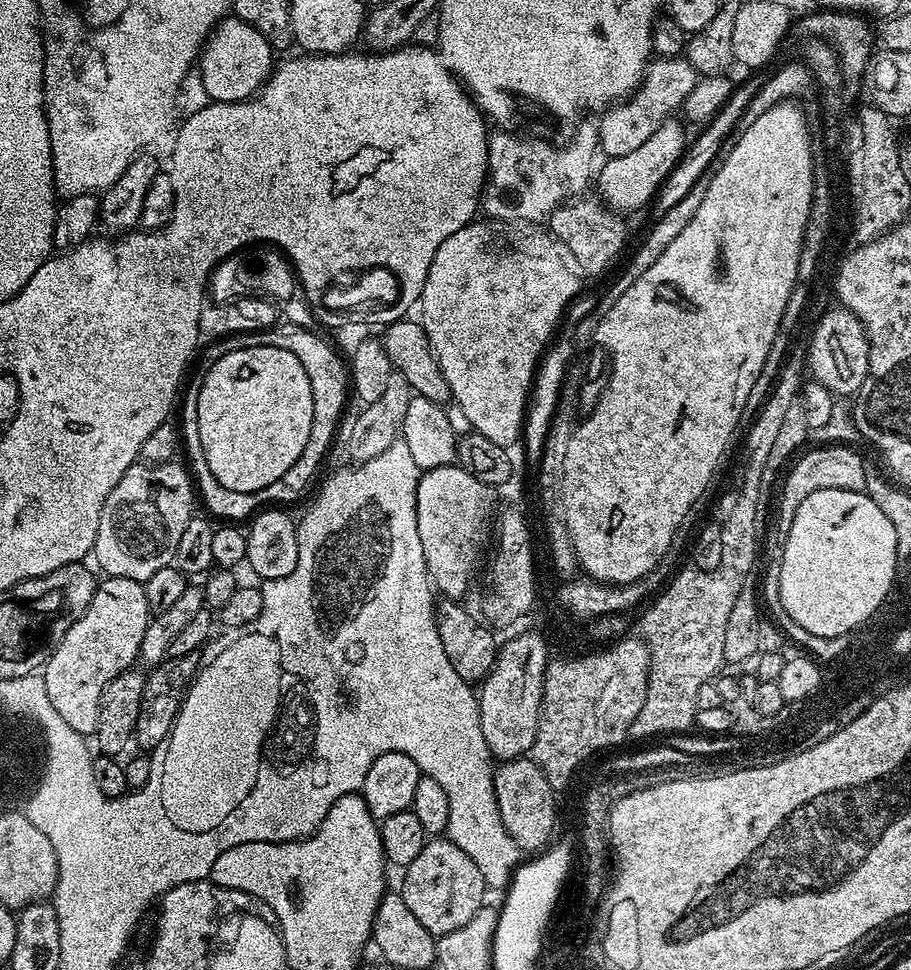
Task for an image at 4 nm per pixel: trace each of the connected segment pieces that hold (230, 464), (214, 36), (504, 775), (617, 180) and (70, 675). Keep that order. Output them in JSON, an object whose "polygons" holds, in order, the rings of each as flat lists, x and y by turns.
{"polygons":[[[265,344,234,350,218,358,218,362,214,362,214,366,210,366,203,373,198,394,198,438,202,438,202,450,206,458,206,466,210,466,210,474,214,474,214,478,218,478,218,482,226,486,226,490,257,492,270,486,270,482,278,482,278,478,285,476,294,466,294,462,302,458,302,450,306,450,306,442,310,438,310,426,313,422,314,394,310,394,310,378,306,378,306,370,302,370,302,362,298,362,298,358,290,354,290,350]],[[225,15,209,32,198,57,200,84,208,95,207,99,218,104,249,100,271,76,274,67,272,55,272,43,261,32,254,30,254,26,242,22,237,16]],[[531,758,503,761,493,771,492,785,498,802,500,817,504,828,510,834,512,841,517,844,524,854,536,854,553,839,552,831,556,828,556,796,557,793,550,786,546,774,539,768,536,761]],[[666,119,646,142,642,142,642,146,638,146,638,150,605,159,605,164,600,168,599,199,618,214,632,212,635,208,642,207,648,199,649,203,690,144,689,137,684,137,684,128,686,129,686,124,683,119]],[[110,576,97,583,94,598,90,598,90,606,86,606,84,613,68,627,60,643,53,647,48,663,42,669,46,694,54,710,58,710,58,714,62,714,62,718,70,725,70,730,78,730,78,734,85,738,95,733,102,690,106,690,108,683,118,678,118,674,129,671,137,663,142,646,142,634,146,634,149,619,146,590,141,581]]]}

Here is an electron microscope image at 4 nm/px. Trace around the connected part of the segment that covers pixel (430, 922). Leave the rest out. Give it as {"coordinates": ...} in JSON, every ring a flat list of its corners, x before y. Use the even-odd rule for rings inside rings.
{"coordinates":[[447,838,429,839,422,854,418,854,403,872,404,885,398,888,401,898,410,906,414,918,437,938,450,934,450,930,458,930,458,926,466,926,485,903,486,885,478,866,474,866,471,858]]}

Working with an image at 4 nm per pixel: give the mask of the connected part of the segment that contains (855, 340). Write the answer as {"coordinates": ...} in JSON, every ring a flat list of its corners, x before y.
{"coordinates":[[832,306,821,313,815,323,816,329,808,340,806,355,806,368,811,379,817,380,837,397,855,397,870,366,870,346,862,322,849,308]]}

